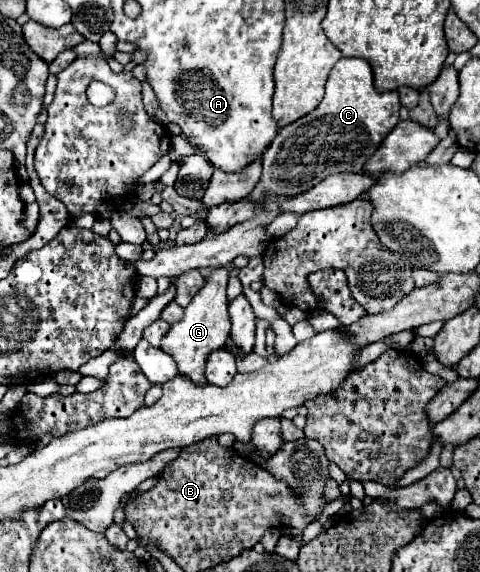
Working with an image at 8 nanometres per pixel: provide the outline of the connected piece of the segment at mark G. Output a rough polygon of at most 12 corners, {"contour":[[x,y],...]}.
{"contour":[[227,268],[205,278],[161,340],[205,384],[205,358],[229,338]]}

